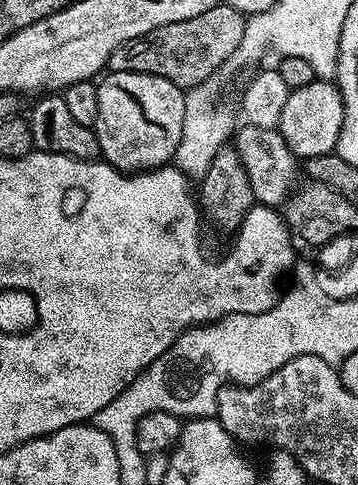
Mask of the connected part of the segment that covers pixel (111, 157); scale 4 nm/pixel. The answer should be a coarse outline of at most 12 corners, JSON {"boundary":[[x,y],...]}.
{"boundary":[[157,74],[98,81],[102,159],[164,167],[181,142],[184,89]]}

